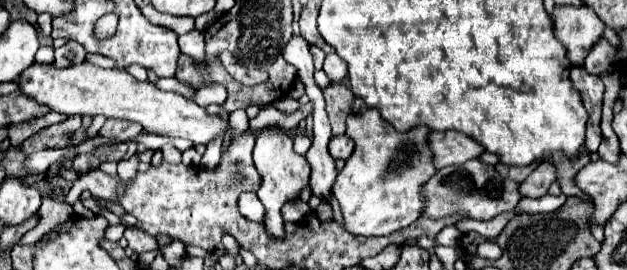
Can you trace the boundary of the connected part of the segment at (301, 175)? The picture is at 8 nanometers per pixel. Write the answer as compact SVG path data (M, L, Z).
M280 124L274 126L266 126L262 128L262 132L256 138L256 146L254 146L254 164L262 176L262 186L256 192L260 202L266 208L266 220L264 226L270 234L282 238L284 236L284 220L282 220L282 206L288 200L294 200L300 196L300 190L306 186L308 178L310 178L310 164L306 164L306 156L296 154L294 152L294 142L290 136L286 136L286 128Z

